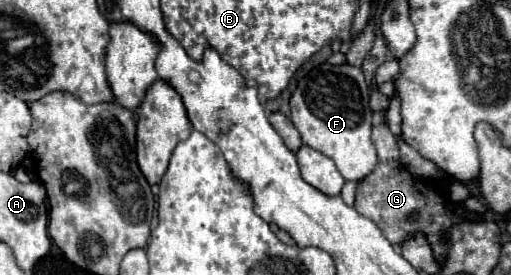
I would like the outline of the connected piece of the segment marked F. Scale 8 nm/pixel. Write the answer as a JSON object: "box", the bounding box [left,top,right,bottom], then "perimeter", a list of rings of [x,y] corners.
{"box":[289,63,379,181],"perimeter":[[[323,63],[315,67],[305,79],[299,81],[289,105],[291,121],[301,133],[303,143],[333,159],[345,181],[363,181],[377,167],[379,157],[371,141],[369,85],[365,83],[359,67],[347,63]]]}

